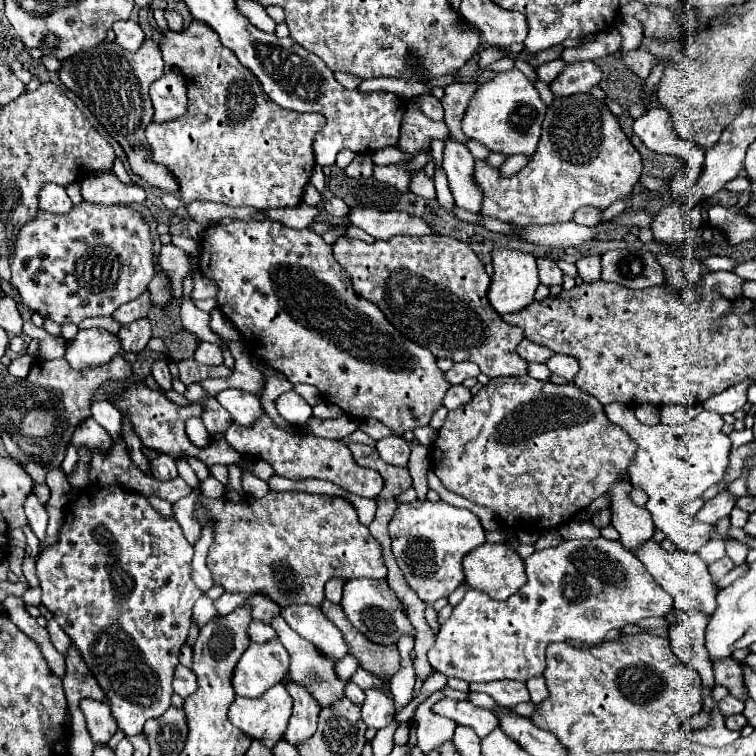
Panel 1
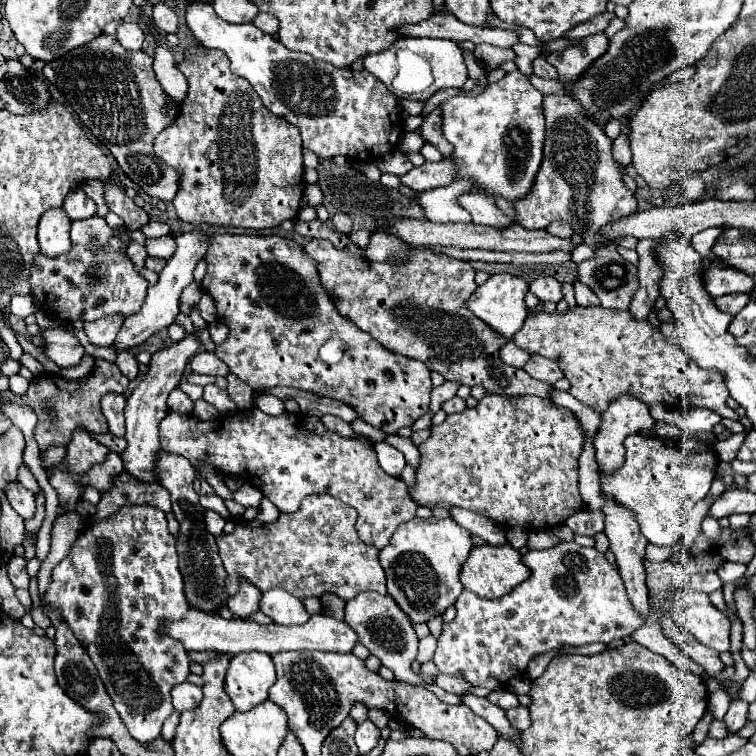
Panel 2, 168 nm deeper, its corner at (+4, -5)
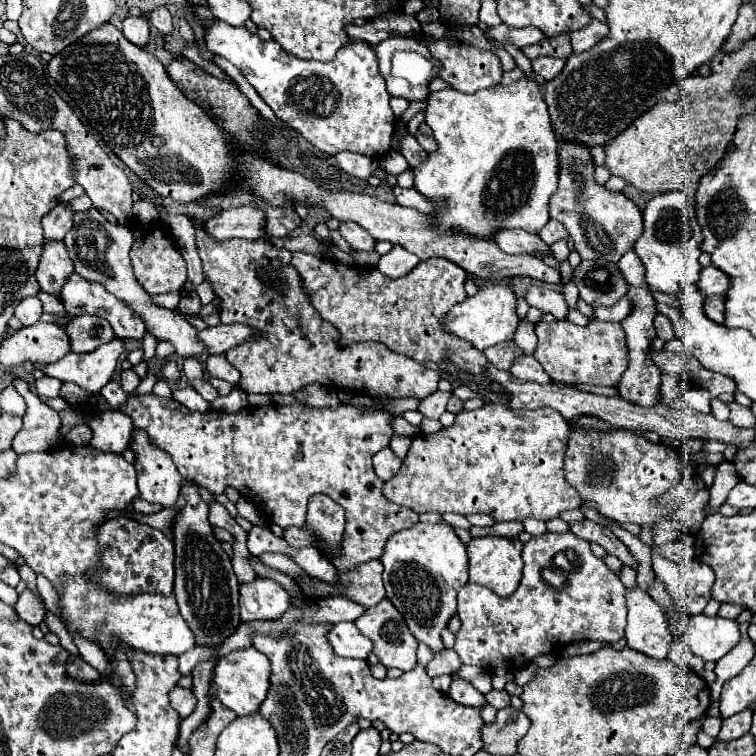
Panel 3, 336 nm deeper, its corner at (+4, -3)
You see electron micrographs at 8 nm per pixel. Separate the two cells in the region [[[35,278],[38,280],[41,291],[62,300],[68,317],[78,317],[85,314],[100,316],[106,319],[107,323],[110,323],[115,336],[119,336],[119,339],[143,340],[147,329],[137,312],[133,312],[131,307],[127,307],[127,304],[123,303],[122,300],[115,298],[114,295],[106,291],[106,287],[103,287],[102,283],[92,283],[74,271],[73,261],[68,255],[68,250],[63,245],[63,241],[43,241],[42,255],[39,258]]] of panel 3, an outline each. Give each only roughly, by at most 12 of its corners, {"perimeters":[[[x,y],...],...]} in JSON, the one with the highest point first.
{"perimeters":[[[43,241],[35,273],[59,297],[74,264],[63,241]],[[76,271],[59,300],[68,317],[100,316],[119,339],[142,341],[137,312]]]}

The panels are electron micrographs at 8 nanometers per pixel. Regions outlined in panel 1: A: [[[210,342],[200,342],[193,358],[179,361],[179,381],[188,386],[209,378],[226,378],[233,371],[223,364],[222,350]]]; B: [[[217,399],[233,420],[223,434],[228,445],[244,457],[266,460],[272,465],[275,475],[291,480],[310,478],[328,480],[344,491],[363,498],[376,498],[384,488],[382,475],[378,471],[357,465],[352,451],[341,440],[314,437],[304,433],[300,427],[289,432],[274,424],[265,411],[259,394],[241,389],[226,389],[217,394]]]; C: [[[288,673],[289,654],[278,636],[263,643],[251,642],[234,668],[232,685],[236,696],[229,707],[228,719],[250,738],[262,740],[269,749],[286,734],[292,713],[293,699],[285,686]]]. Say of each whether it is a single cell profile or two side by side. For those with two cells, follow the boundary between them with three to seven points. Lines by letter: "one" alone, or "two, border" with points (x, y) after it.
A: two, border (192, 358), (203, 364), (222, 364)
B: two, border (266, 414), (249, 427), (233, 422)
C: two, border (284, 682), (278, 682), (270, 686), (257, 696), (242, 696), (240, 694), (236, 696)

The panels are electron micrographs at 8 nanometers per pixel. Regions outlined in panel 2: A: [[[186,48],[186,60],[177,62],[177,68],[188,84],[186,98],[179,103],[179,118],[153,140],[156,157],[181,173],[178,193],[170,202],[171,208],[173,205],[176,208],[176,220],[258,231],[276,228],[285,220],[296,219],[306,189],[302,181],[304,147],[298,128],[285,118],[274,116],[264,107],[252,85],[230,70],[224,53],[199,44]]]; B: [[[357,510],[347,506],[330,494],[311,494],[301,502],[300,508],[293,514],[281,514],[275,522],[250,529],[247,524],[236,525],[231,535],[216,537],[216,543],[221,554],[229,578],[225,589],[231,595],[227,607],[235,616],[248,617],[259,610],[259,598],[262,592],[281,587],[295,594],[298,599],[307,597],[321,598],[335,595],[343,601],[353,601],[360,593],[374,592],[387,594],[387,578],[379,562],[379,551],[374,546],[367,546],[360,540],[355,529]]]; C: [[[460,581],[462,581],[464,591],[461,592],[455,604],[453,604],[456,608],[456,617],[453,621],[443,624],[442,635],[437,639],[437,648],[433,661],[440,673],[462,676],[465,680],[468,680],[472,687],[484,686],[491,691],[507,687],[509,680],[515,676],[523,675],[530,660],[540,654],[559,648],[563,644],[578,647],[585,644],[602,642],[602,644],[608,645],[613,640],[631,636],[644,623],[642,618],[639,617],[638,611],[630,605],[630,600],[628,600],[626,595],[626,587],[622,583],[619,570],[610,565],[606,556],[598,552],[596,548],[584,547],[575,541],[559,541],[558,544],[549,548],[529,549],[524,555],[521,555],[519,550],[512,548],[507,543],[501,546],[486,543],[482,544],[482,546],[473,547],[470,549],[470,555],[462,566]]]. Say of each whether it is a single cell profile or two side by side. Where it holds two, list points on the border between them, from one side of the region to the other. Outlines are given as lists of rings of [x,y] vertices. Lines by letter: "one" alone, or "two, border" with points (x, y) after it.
A: one
B: two, border (262, 591), (252, 582), (242, 578), (237, 584), (237, 589), (231, 595)
C: two, border (522, 555), (521, 562), (529, 573), (525, 579), (508, 593), (489, 598), (464, 589)

